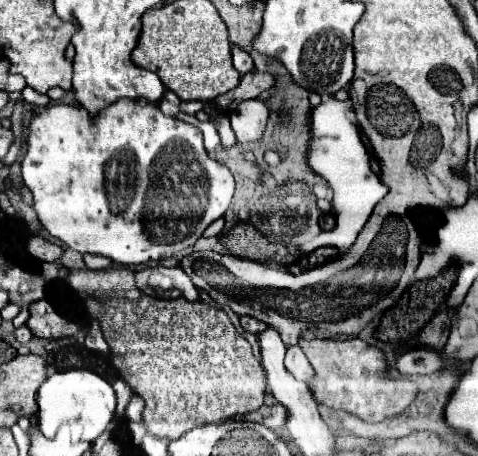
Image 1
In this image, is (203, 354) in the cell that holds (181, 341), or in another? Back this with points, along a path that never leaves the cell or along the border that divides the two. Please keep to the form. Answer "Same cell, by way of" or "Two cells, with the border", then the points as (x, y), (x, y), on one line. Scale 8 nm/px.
Same cell, by way of (193, 348)

